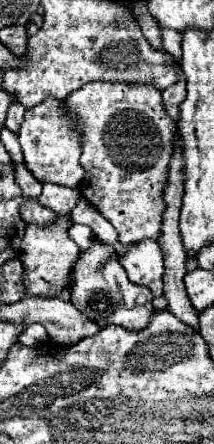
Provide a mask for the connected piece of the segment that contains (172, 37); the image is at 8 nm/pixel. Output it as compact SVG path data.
M161 30L163 34L163 48L169 52L177 62L181 60L181 34L175 30Z

